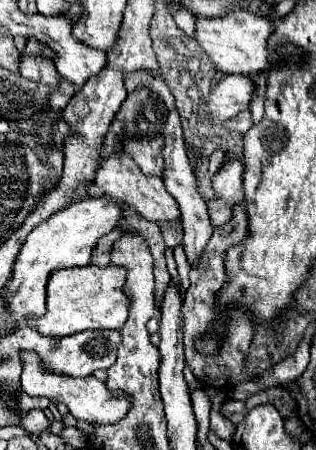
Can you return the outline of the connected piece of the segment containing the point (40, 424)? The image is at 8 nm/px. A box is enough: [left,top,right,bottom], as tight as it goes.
[21,410,49,434]

